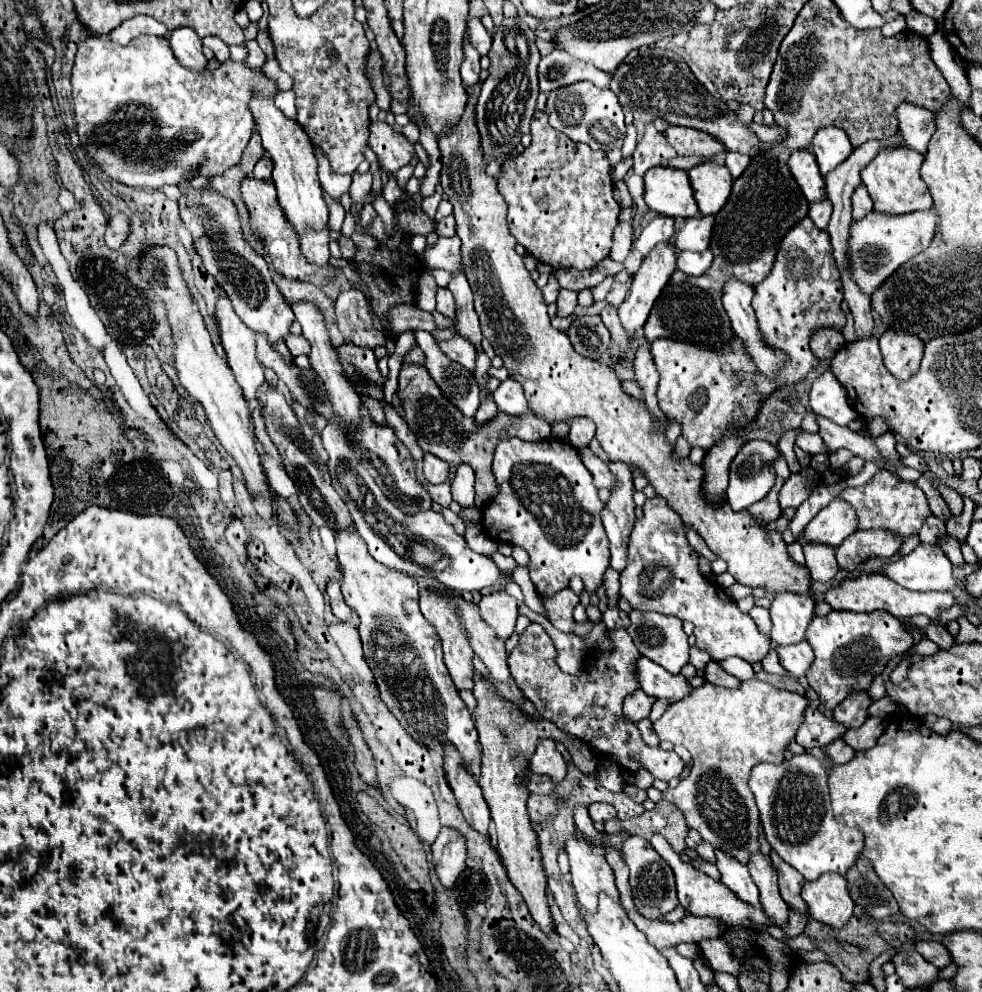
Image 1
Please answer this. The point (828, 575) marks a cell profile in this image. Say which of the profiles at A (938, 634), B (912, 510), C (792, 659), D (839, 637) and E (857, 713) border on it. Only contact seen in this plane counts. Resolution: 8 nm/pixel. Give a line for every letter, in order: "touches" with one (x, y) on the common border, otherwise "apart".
A: apart
B: apart
C: apart
D: apart
E: apart

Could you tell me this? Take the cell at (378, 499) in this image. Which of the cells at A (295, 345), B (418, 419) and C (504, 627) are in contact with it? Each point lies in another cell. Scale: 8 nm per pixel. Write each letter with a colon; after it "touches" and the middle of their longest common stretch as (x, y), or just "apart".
A: touches (308, 342)
B: apart
C: touches (510, 596)

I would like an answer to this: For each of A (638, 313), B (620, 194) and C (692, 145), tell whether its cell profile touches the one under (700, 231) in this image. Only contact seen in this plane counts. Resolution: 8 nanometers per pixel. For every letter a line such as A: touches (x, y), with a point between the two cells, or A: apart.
A: touches (674, 246)
B: apart
C: apart

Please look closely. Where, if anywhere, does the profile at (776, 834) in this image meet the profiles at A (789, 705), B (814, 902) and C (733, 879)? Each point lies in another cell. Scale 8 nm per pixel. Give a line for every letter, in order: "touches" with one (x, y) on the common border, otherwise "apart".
A: touches (751, 790)
B: touches (825, 873)
C: apart

